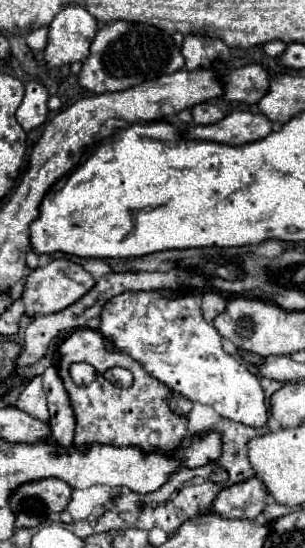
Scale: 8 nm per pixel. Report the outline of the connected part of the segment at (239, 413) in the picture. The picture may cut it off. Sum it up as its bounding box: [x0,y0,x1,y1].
[100,292,268,426]

